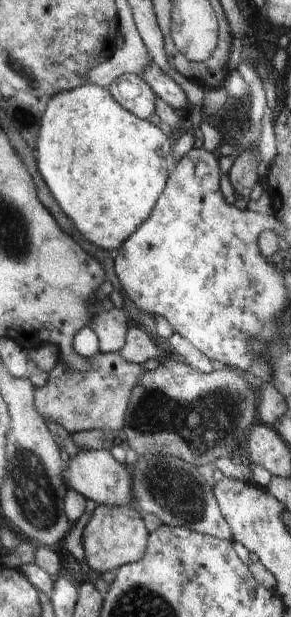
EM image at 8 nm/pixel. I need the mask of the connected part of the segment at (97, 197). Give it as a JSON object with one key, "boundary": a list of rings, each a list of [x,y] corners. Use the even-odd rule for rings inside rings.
{"boundary":[[[86,84],[81,87],[74,87],[69,91],[62,91],[58,95],[52,95],[48,100],[46,112],[44,112],[44,124],[38,136],[38,170],[44,178],[44,182],[48,184],[52,196],[56,198],[56,202],[60,204],[60,208],[76,222],[76,228],[84,234],[84,238],[88,238],[90,242],[94,242],[96,246],[109,251],[118,250],[121,244],[133,234],[134,231],[148,219],[152,208],[156,207],[157,200],[161,198],[162,192],[167,187],[166,178],[168,178],[168,156],[170,156],[170,142],[166,138],[160,126],[156,128],[152,122],[146,122],[146,119],[138,118],[131,113],[129,109],[124,108],[120,102],[114,100],[114,96],[107,90],[98,85]]]}

